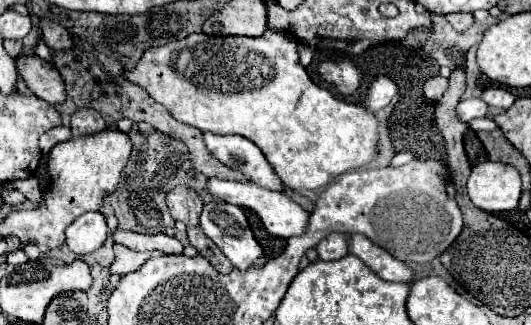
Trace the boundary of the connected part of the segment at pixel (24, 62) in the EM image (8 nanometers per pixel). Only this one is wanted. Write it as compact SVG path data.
M20 56L16 60L16 66L26 86L38 98L42 98L52 106L62 104L66 100L64 80L52 64L48 64L46 60L40 60L38 56Z

